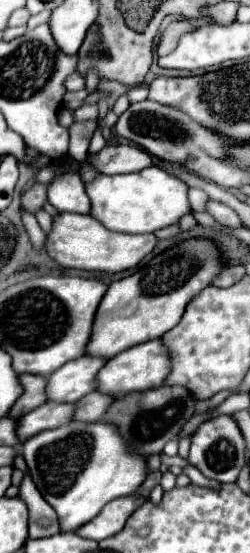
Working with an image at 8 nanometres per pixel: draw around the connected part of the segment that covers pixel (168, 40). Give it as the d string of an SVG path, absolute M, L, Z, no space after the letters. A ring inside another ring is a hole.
M174 20L170 22L162 32L160 32L160 42L158 42L158 56L166 56L172 52L172 48L176 48L178 44L178 38L186 32L192 32L196 30L196 26L188 20Z

